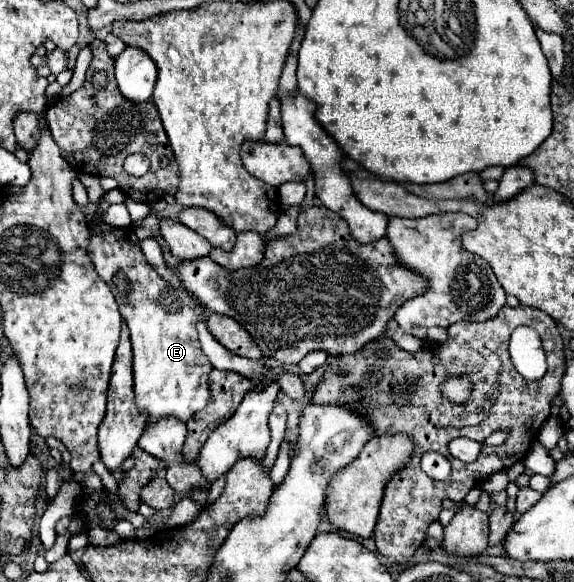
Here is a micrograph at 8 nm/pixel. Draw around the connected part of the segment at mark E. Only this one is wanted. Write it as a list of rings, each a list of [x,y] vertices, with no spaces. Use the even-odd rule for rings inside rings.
[[[129,232],[93,234],[87,252],[97,274],[111,288],[131,332],[137,408],[147,416],[147,422],[157,422],[161,418],[187,422],[211,400],[207,378],[213,366],[199,346],[197,332],[203,306],[187,292],[175,290],[165,282],[163,276],[147,264],[137,240],[139,238]]]

